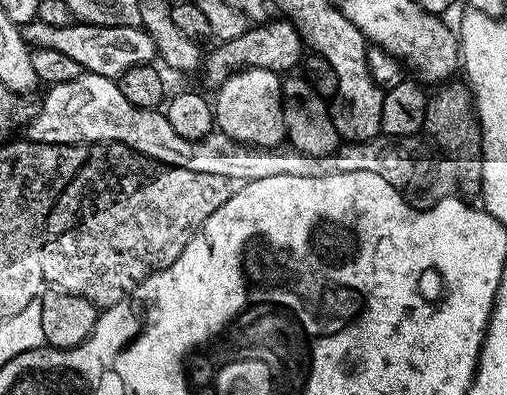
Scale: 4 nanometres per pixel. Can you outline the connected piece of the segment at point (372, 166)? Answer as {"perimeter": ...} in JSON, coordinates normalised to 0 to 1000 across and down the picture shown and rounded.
{"perimeter":[[[166,180],[146,205],[122,205],[122,215],[95,220],[89,233],[87,261],[83,251],[71,294],[51,324],[51,352],[57,362],[239,362],[337,423],[377,428],[381,438],[422,438],[422,448],[448,456],[469,448],[487,463],[517,458],[517,448],[746,438],[746,448],[761,448],[761,458],[769,458],[769,468],[789,484],[803,514],[830,534],[848,529],[882,494],[893,491],[901,471],[893,425],[882,400],[862,390],[834,349],[817,342],[791,352],[744,347],[712,362],[680,359],[633,408],[582,377],[560,382],[562,377],[493,372],[485,362],[462,357],[432,327],[420,327],[396,352],[369,352],[335,319],[321,278],[256,266],[231,203],[176,180]]]}

